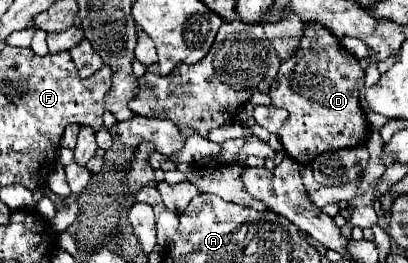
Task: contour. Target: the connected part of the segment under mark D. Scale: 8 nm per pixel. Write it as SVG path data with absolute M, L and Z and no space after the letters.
M319 24L305 26L301 50L281 62L279 74L269 90L273 106L289 112L289 118L279 128L279 138L285 152L299 164L309 164L321 152L365 144L369 124L359 106L363 82L365 72L361 70L359 60L347 52L329 30Z

